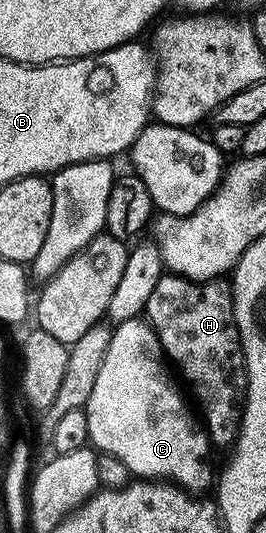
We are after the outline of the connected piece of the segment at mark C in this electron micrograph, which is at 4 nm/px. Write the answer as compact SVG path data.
M137 318L135 320L127 320L121 324L115 325L112 328L112 337L110 338L110 350L106 350L106 358L102 361L102 370L98 370L98 379L94 382L94 390L90 394L90 398L86 402L86 406L83 408L86 414L86 426L88 427L88 439L93 449L99 450L106 455L113 455L118 458L119 461L124 462L129 467L131 475L136 478L143 478L145 480L158 480L161 482L171 482L173 484L179 484L185 492L191 492L193 494L204 494L204 492L213 487L214 484L214 472L212 476L212 455L214 455L214 449L211 440L208 438L208 433L201 421L198 419L197 413L188 409L188 404L184 401L184 396L180 393L181 385L175 384L172 381L173 373L168 373L169 365L166 363L166 357L164 354L164 348L160 344L160 339L155 330L152 329L151 324L147 319Z

